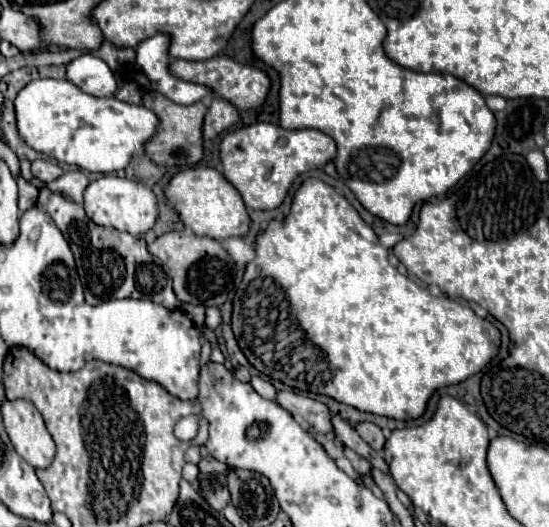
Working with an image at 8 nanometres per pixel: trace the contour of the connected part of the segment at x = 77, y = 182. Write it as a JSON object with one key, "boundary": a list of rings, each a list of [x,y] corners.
{"boundary":[[[68,171],[56,181],[48,183],[46,187],[52,189],[52,193],[60,193],[64,197],[70,197],[76,203],[82,203],[82,193],[88,185],[88,177],[82,171]]]}

